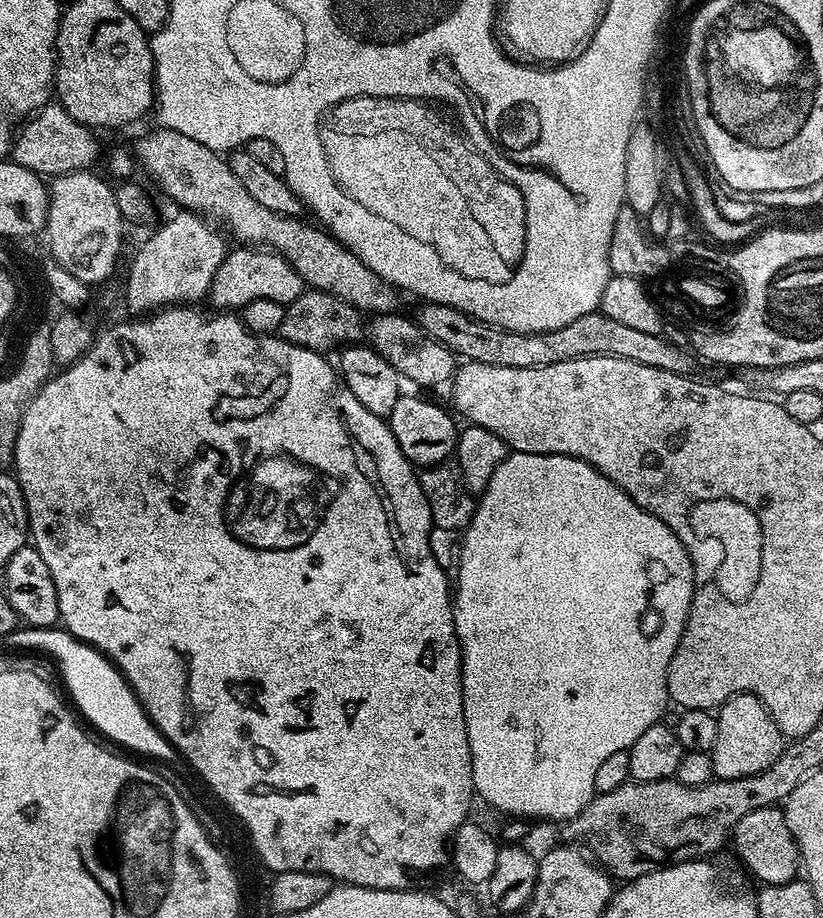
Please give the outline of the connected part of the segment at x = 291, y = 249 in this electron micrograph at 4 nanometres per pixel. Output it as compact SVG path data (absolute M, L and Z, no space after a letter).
M156 126L153 132L146 133L137 144L134 144L134 156L139 167L143 171L145 168L152 175L153 182L176 203L176 206L203 216L205 220L223 229L229 237L232 235L241 245L263 246L279 252L281 256L287 258L290 266L294 266L294 270L298 270L298 274L309 289L339 296L363 314L392 314L399 309L396 307L402 299L401 293L393 284L386 282L386 278L378 278L378 274L374 274L374 270L370 270L370 266L366 266L362 258L350 254L350 250L343 248L336 237L323 227L315 223L307 224L304 218L279 216L274 214L274 210L266 210L266 206L261 206L242 186L242 182L238 182L234 170L230 170L227 159L221 153L202 146L202 142L194 142L194 138L186 138L186 134L178 134L178 130Z

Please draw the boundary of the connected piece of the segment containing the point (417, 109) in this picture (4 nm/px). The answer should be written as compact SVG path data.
M359 96L358 98L344 100L341 104L333 106L325 115L320 126L320 142L324 147L324 153L328 159L328 170L331 172L332 177L344 189L347 196L354 198L362 206L366 206L366 210L379 214L381 218L386 218L386 222L394 222L394 226L398 226L404 232L412 234L420 242L434 247L437 254L442 258L442 262L446 262L448 268L458 270L458 274L462 274L471 280L478 280L481 284L506 283L516 273L516 267L519 266L520 259L524 256L524 243L528 233L526 230L524 199L518 190L518 186L504 179L496 169L491 168L487 160L457 131L453 121L451 119L448 121L446 117L439 116L435 112L435 110L437 111L435 107L419 100L397 100L395 98L386 106L390 106L388 114L380 114L380 116L386 116L386 120L388 120L384 124L386 128L380 128L380 126L376 128L376 96Z

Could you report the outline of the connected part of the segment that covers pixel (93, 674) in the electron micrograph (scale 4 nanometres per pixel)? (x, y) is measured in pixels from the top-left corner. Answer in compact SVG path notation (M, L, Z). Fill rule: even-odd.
M25 627L8 633L6 640L16 648L41 648L49 652L60 663L60 672L64 675L64 684L72 695L71 703L80 707L79 715L89 720L104 736L113 740L111 743L125 744L136 752L145 752L148 756L157 756L160 760L177 759L178 753L149 720L136 693L128 687L127 680L120 674L120 669L108 659L107 655L97 652L90 644L71 636L59 627L33 628Z

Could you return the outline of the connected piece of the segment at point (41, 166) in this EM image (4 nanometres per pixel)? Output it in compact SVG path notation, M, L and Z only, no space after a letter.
M49 102L23 121L22 127L15 133L10 156L15 163L22 165L26 170L35 172L41 178L55 178L62 174L82 172L91 169L92 163L100 156L100 144L92 136L95 136L93 129L76 121L59 102Z

